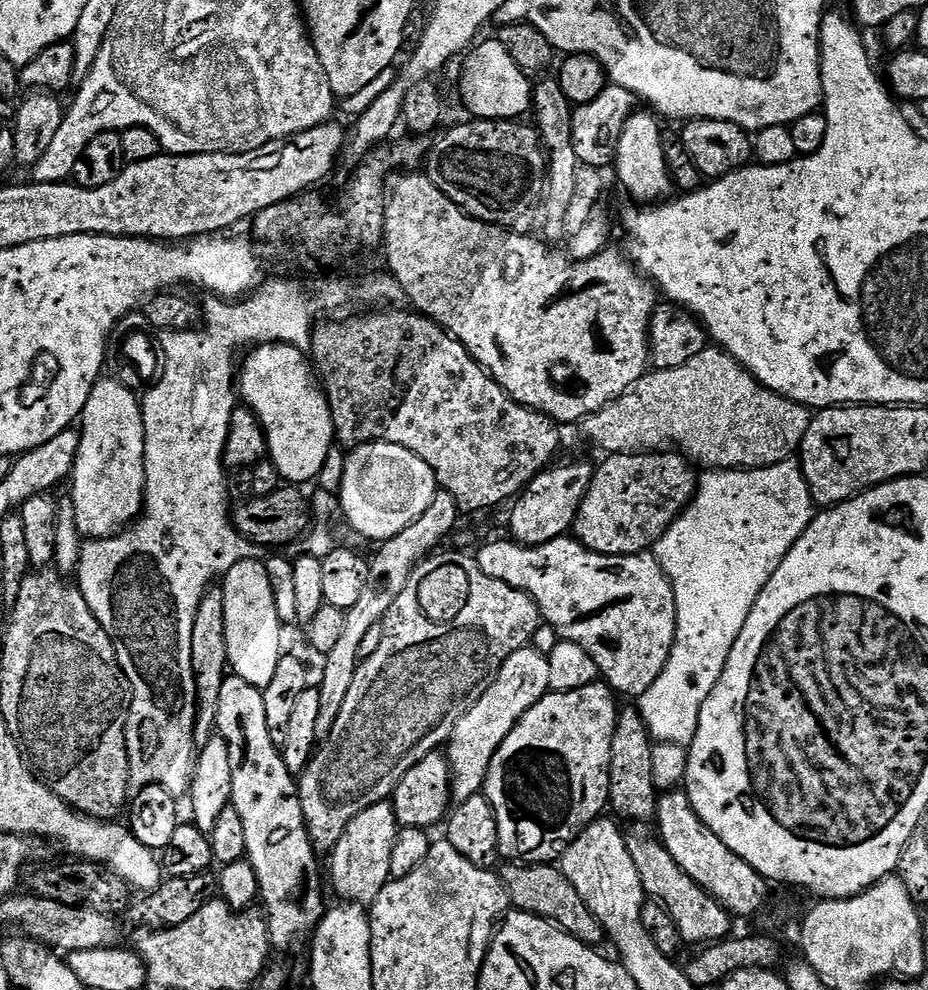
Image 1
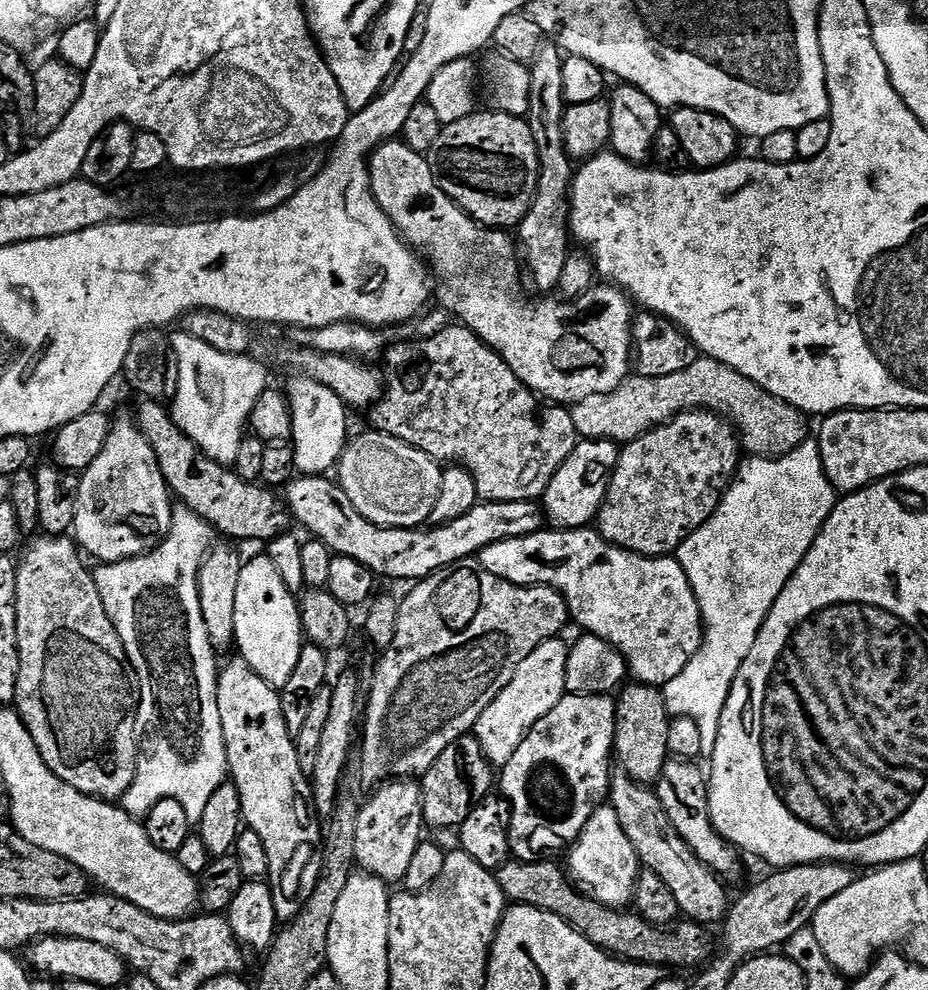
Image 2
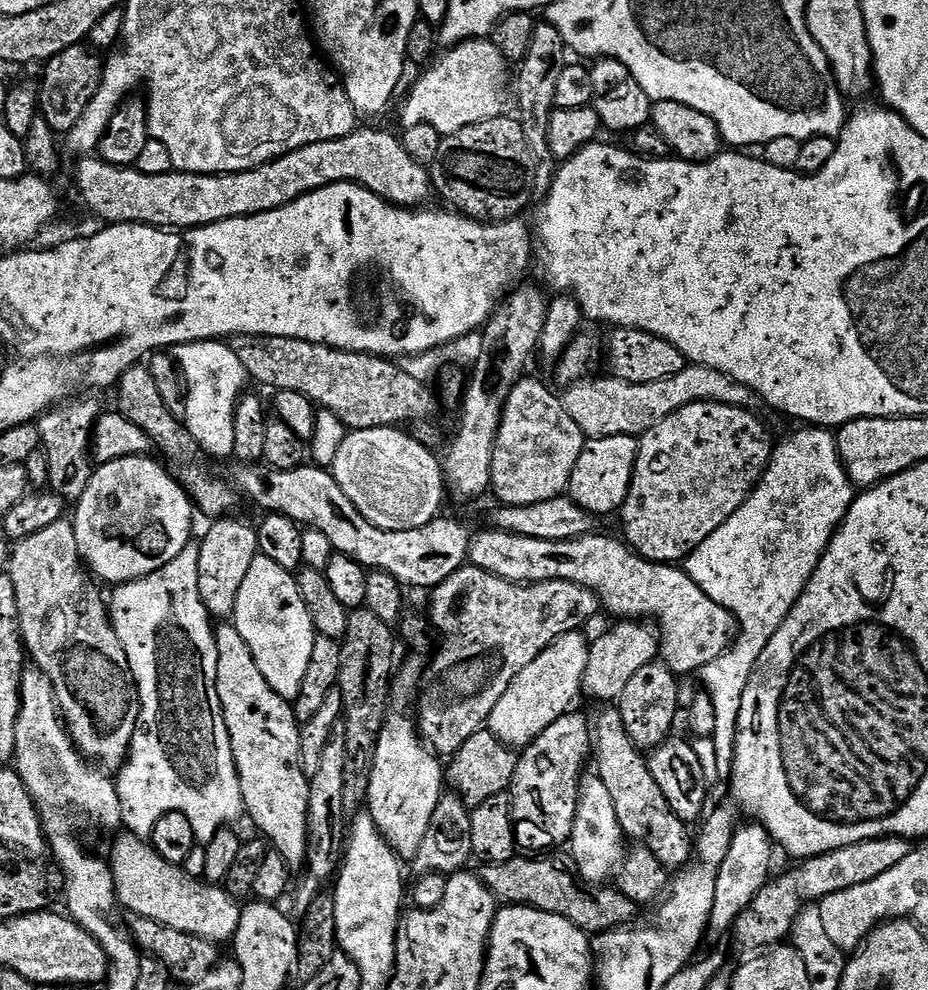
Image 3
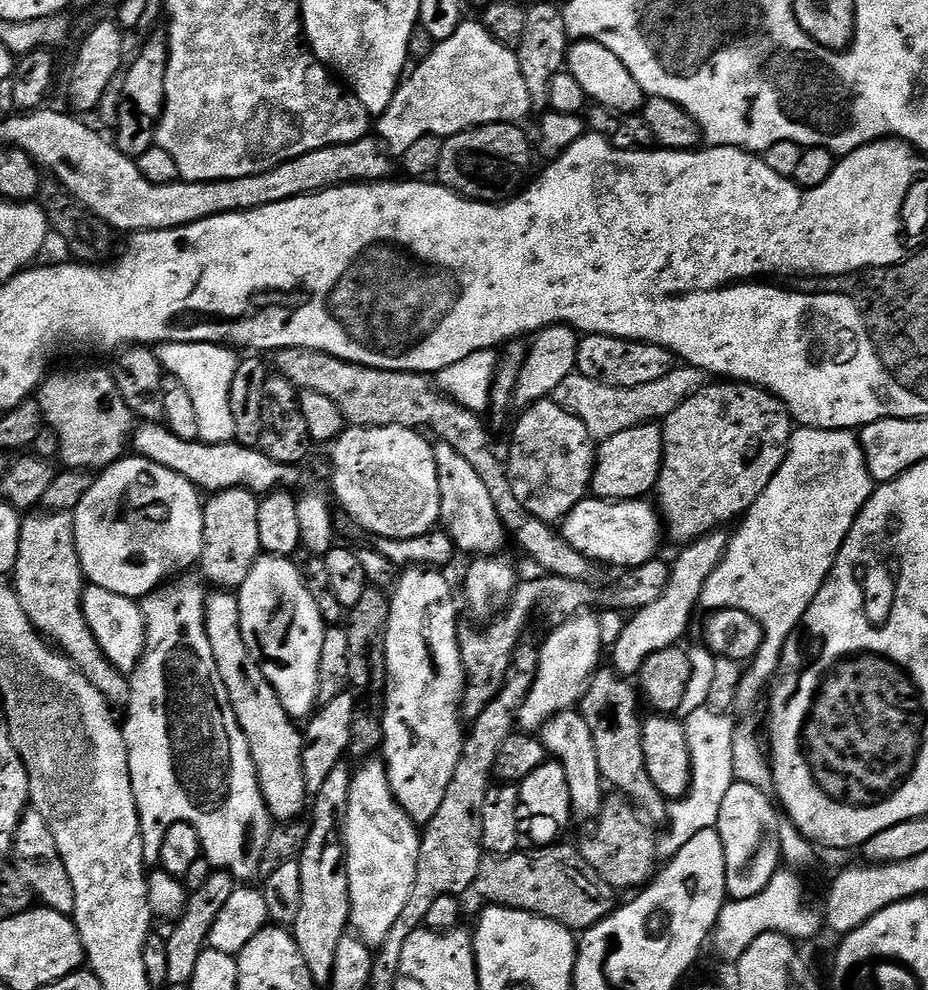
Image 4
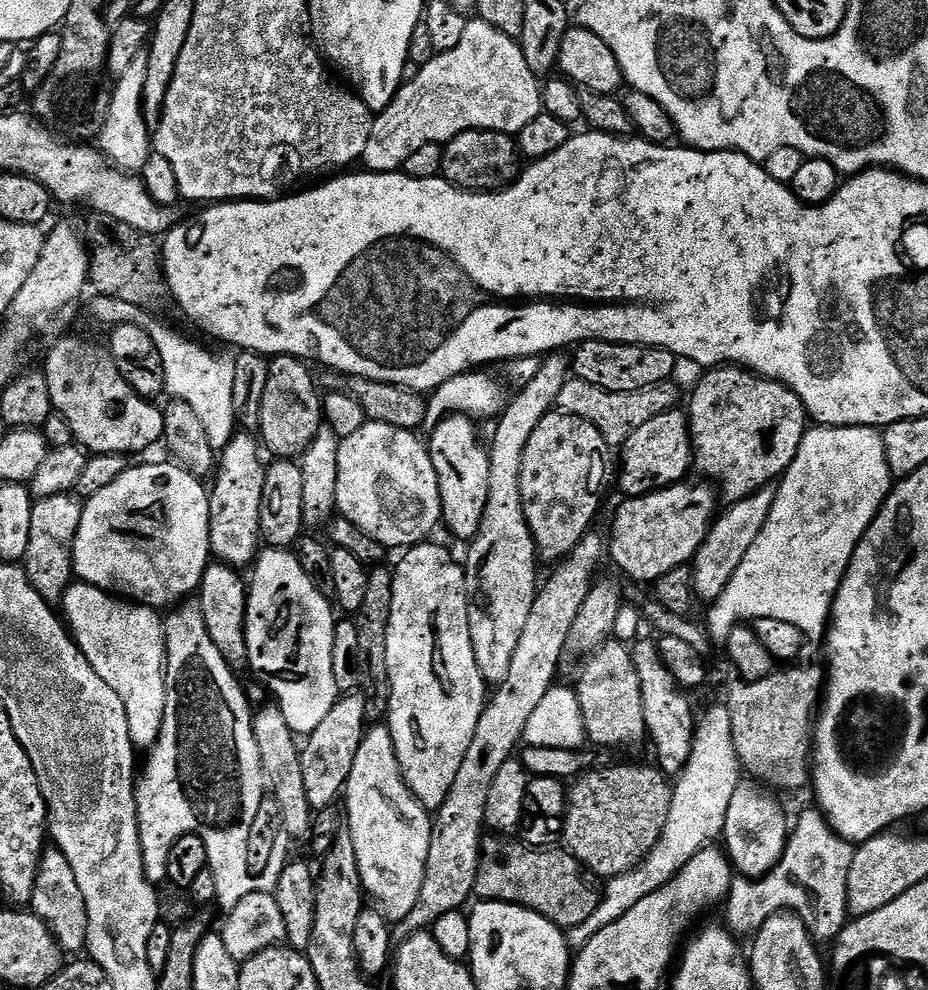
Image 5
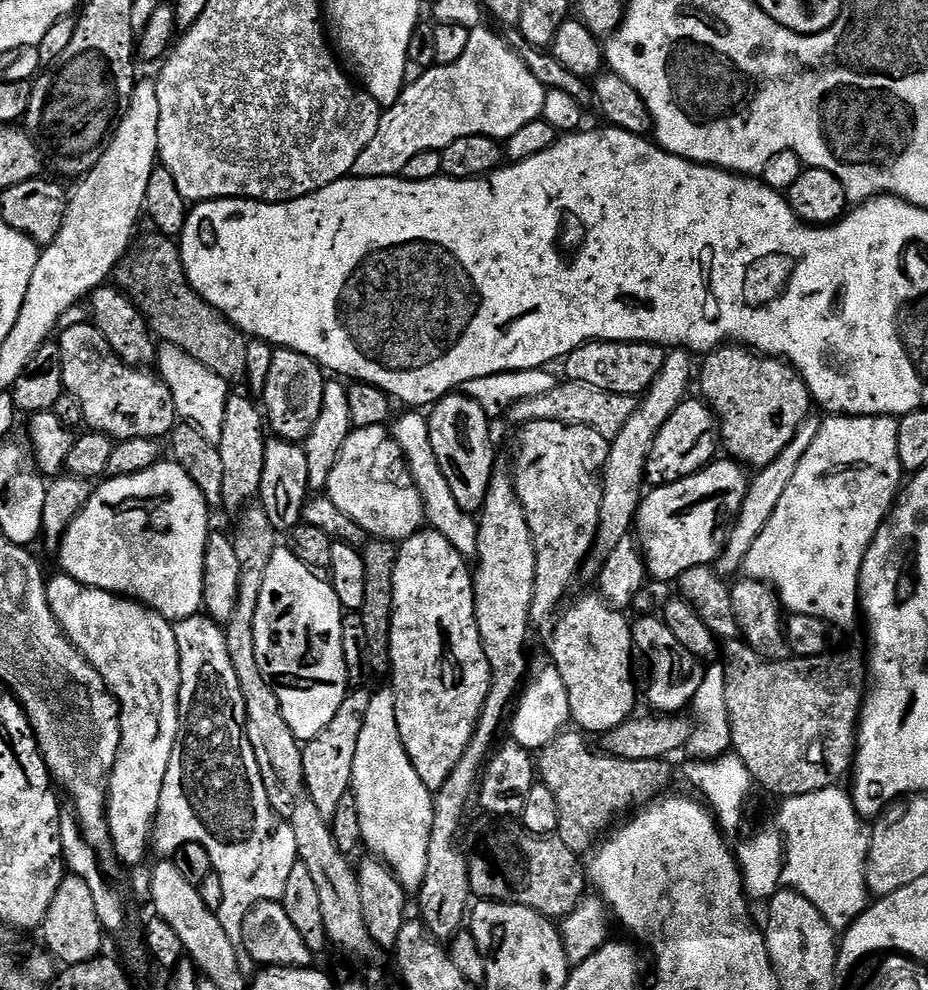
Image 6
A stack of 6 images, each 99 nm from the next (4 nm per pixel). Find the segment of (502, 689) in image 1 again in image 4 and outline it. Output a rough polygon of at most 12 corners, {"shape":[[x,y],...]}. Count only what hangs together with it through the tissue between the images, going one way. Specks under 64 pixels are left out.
{"shape":[[567,617],[538,648],[517,725],[575,709],[600,664],[600,620]]}

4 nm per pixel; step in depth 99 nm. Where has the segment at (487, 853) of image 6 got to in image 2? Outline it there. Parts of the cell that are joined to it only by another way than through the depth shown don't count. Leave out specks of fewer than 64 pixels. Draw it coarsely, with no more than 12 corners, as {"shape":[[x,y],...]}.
{"shape":[[512,858],[494,875],[509,901],[566,918],[613,957],[692,968],[703,925],[663,928],[634,903],[606,906],[563,867]]}

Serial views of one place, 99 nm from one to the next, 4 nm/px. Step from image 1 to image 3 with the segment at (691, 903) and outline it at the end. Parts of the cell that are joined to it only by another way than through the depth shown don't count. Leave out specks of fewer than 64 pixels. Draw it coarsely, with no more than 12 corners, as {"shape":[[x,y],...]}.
{"shape":[[616,706],[591,725],[595,775],[629,841],[677,872],[689,825],[666,802]]}

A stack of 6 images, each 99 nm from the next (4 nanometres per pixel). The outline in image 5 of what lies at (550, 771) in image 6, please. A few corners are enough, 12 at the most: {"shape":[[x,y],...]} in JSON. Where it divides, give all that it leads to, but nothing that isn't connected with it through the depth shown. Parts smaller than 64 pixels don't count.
{"shape":[[659,767],[581,773],[563,845],[607,875],[643,863],[673,785]]}

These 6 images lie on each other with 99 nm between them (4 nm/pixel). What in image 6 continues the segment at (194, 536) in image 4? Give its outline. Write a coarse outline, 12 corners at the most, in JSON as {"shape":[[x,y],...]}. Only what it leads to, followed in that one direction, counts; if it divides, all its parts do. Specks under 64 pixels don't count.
{"shape":[[173,462],[105,479],[63,575],[170,622],[204,607],[210,507]]}

